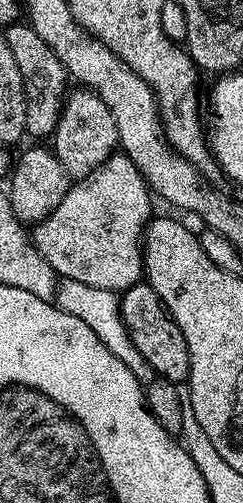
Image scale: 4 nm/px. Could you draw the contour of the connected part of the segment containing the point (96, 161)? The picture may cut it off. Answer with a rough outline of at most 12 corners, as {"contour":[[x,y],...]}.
{"contour":[[89,88],[65,95],[52,149],[81,180],[118,146],[116,120]]}

